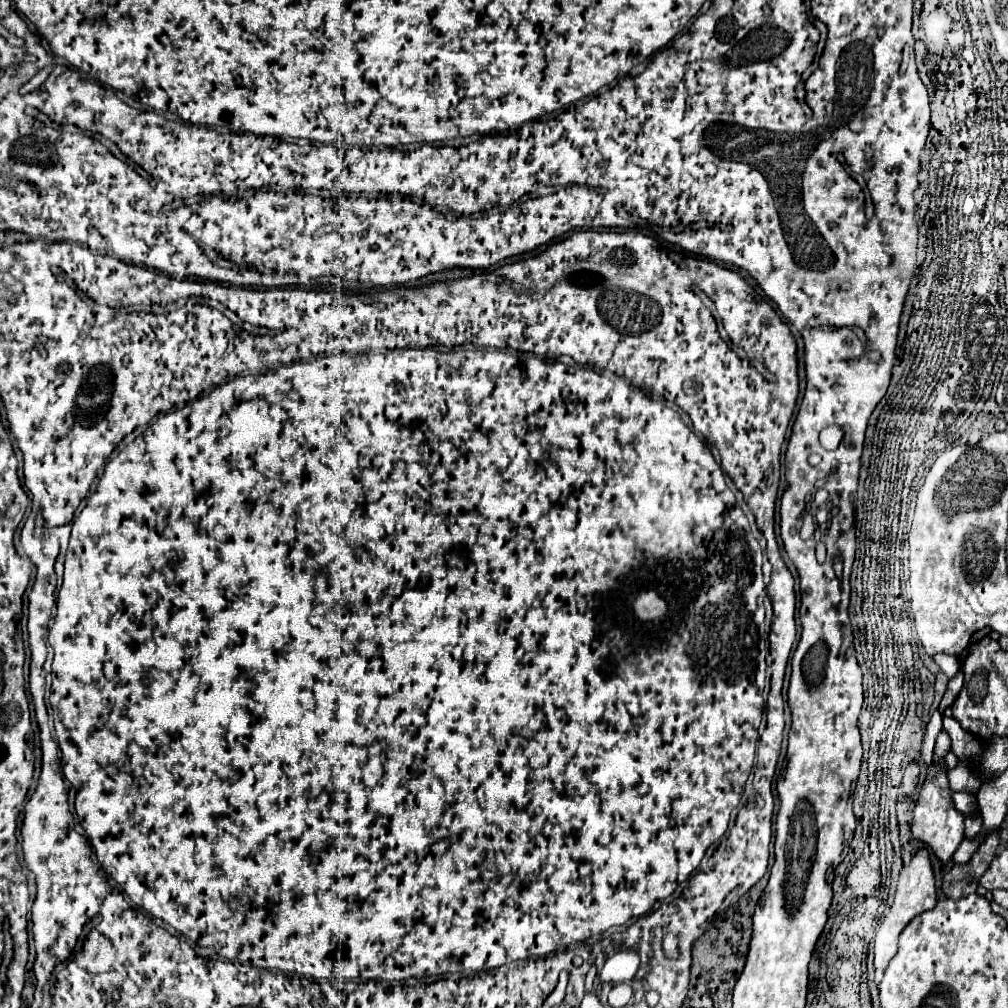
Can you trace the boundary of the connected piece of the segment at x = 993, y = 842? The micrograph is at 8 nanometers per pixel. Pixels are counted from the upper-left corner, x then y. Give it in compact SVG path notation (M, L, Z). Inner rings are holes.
M992 831L968 863L954 865L952 871L944 875L942 891L946 893L946 897L958 899L964 895L964 891L968 889L974 891L978 887L978 879L984 875L984 871L992 863L996 849L998 849L998 831Z

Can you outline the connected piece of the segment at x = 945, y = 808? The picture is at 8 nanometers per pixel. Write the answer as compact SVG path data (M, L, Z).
M942 763L940 769L936 765L930 765L926 783L922 787L920 799L916 803L914 809L914 823L912 823L912 837L924 845L928 845L928 849L942 861L948 863L954 855L954 851L958 849L958 845L964 839L964 815L958 813L952 805L950 799L952 791L948 787L948 779L946 779L946 765Z

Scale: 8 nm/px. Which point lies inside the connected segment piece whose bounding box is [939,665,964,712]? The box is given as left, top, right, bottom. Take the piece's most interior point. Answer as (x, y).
(954, 686)

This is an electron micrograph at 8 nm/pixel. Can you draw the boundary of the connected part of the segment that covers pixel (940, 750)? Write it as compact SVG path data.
M942 730L936 738L936 755L944 761L944 753L951 750L951 739L946 731Z

